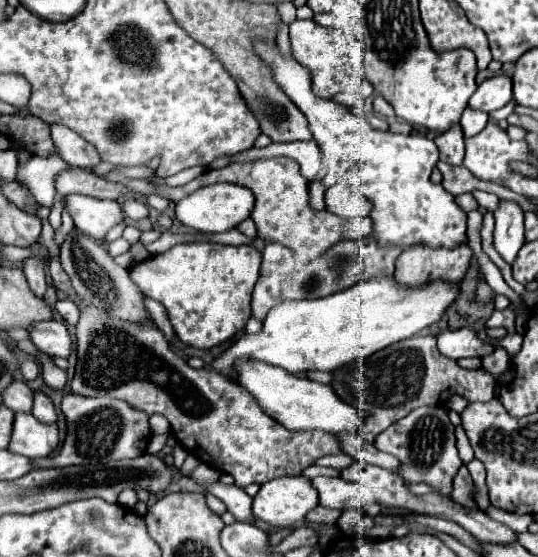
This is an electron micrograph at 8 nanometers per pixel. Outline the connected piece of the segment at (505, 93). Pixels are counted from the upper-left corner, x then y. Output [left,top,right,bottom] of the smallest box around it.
[468,75,512,113]

